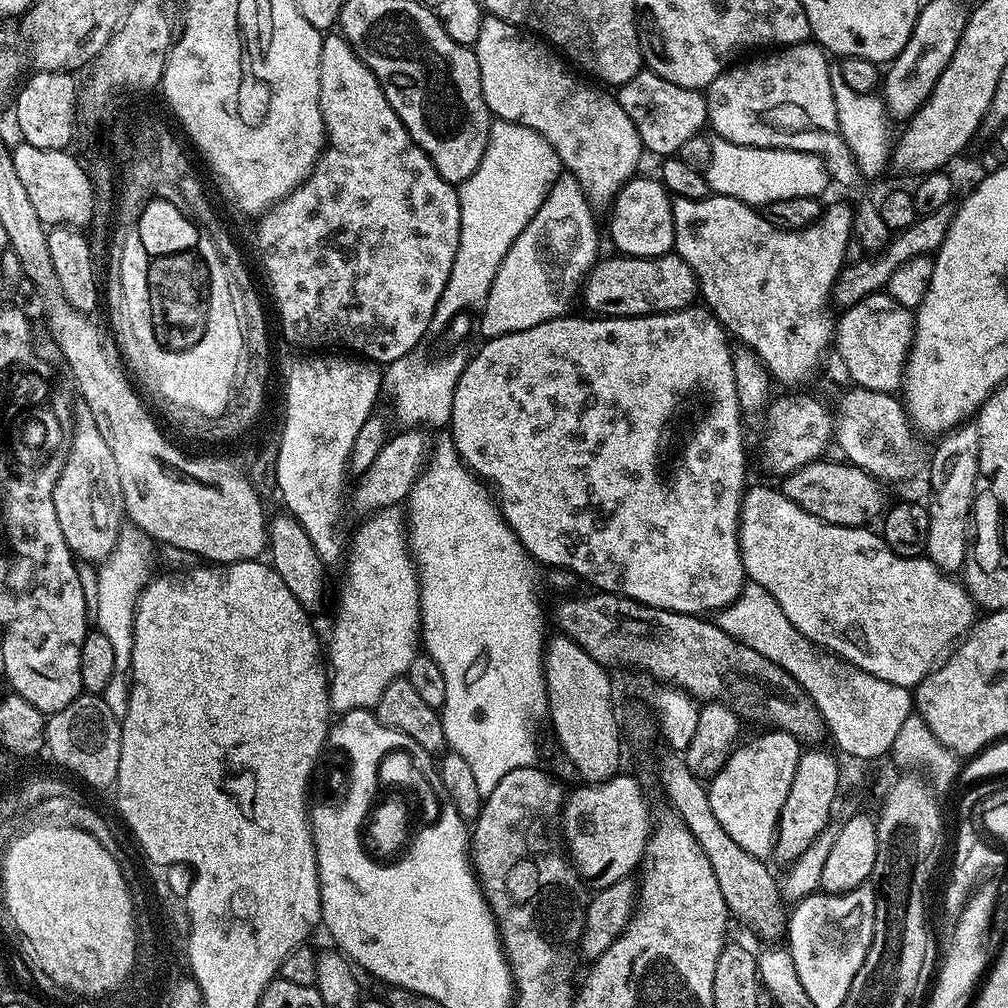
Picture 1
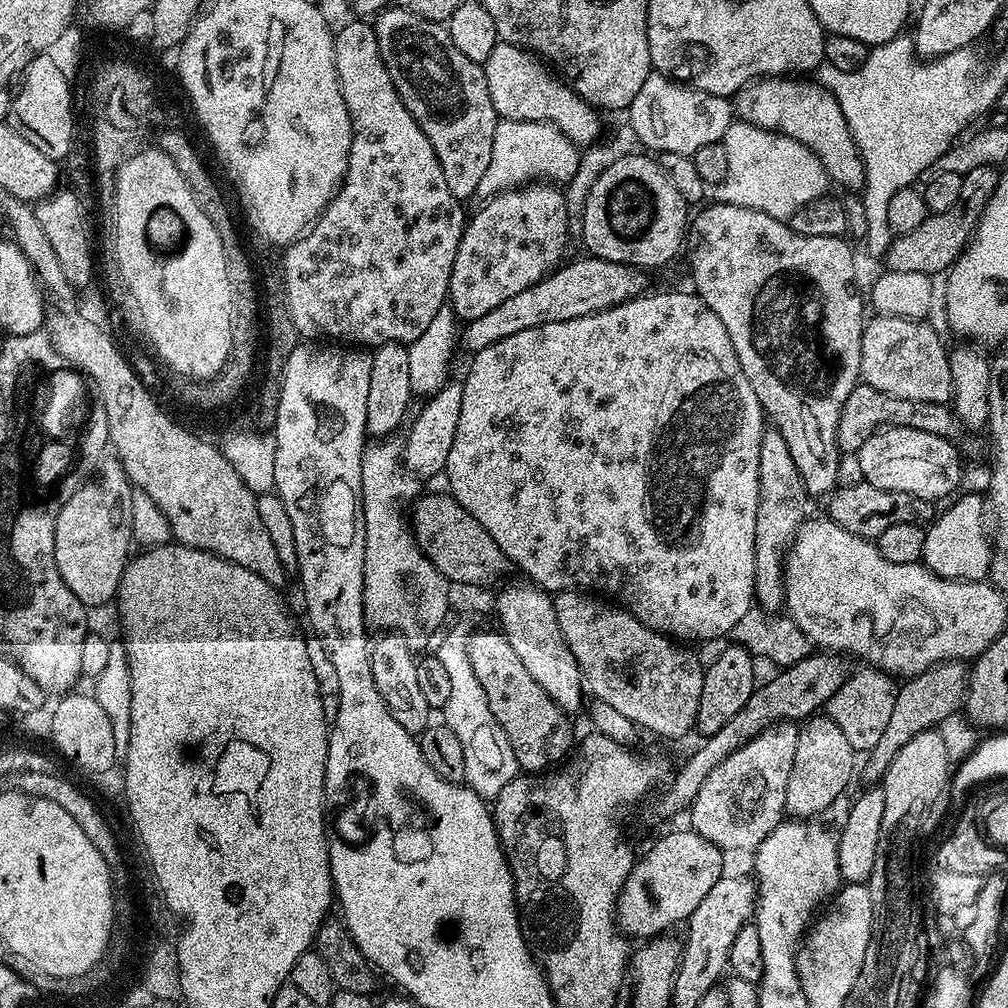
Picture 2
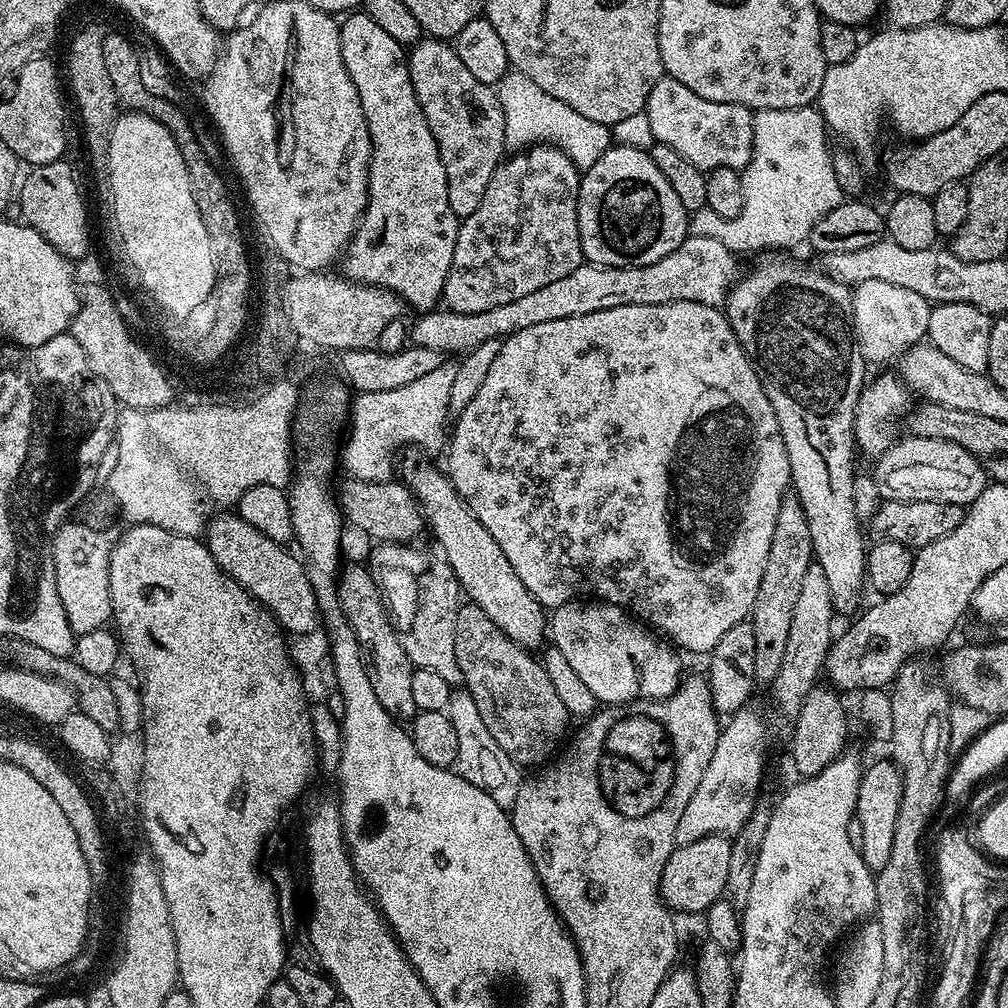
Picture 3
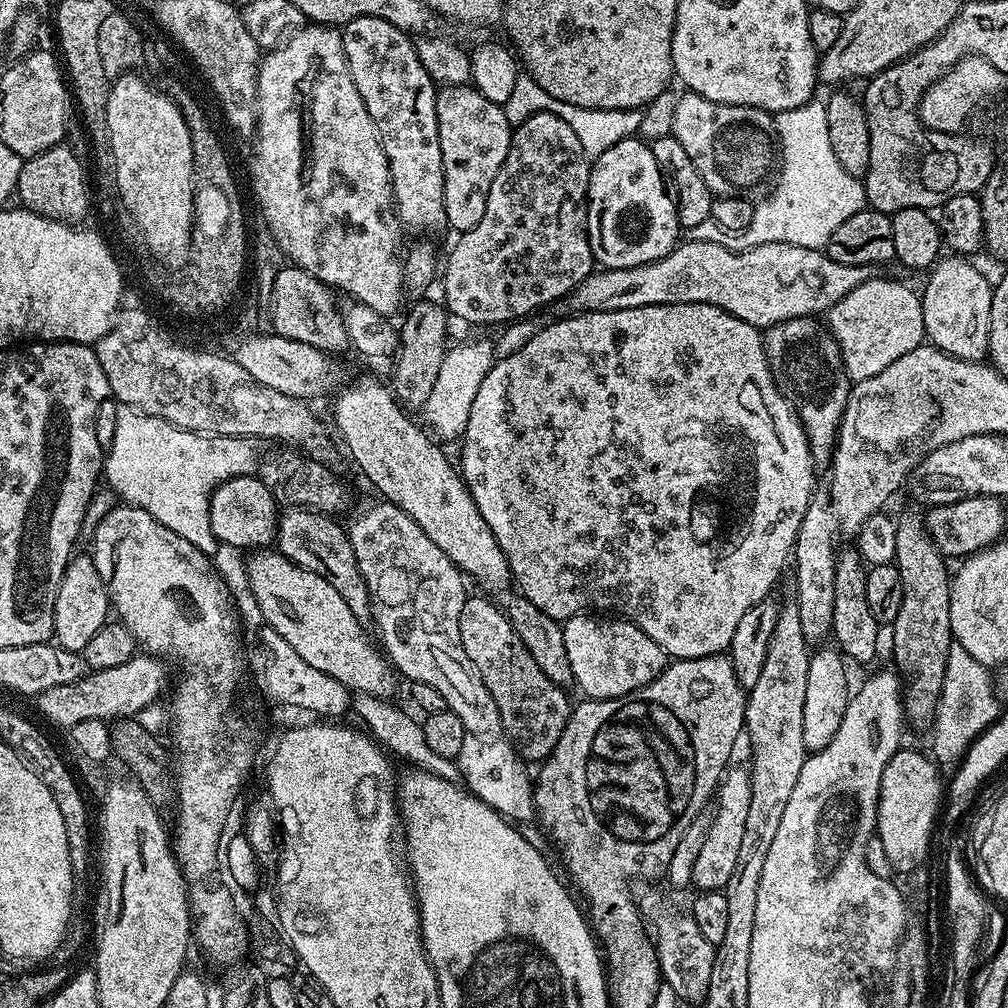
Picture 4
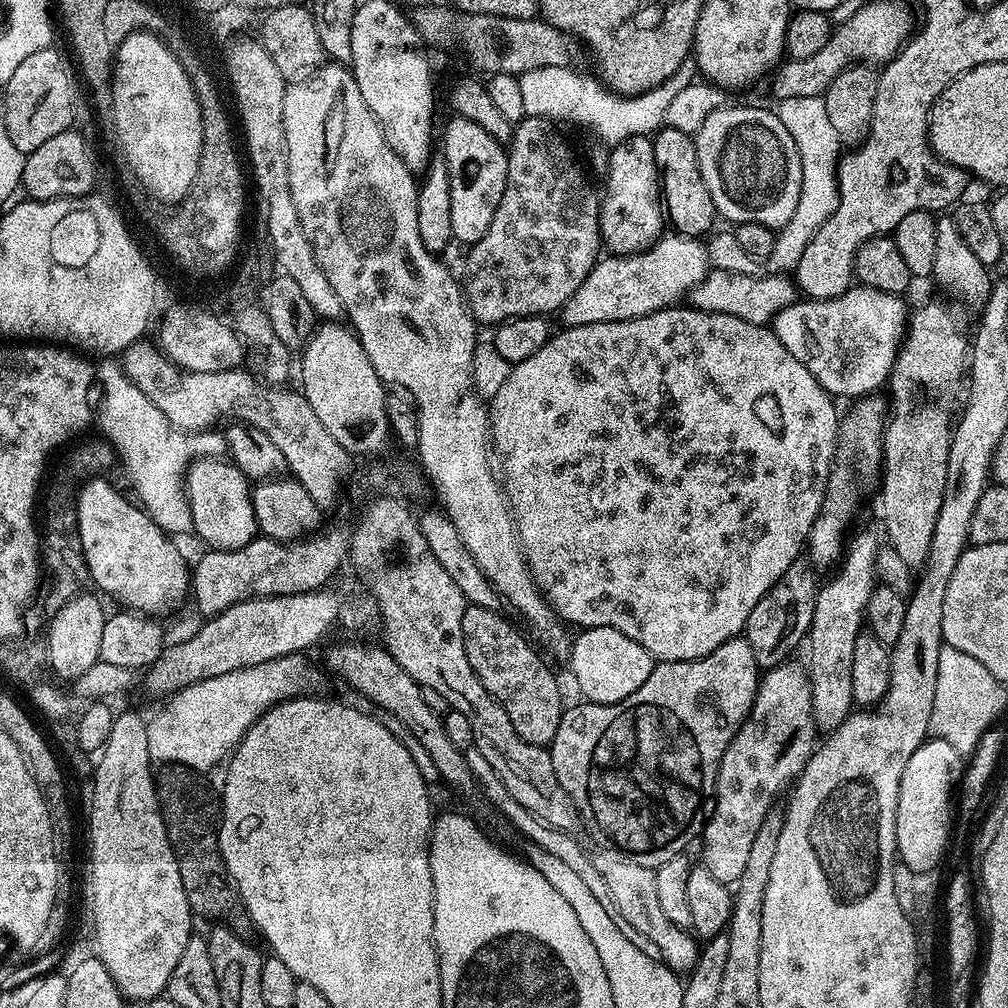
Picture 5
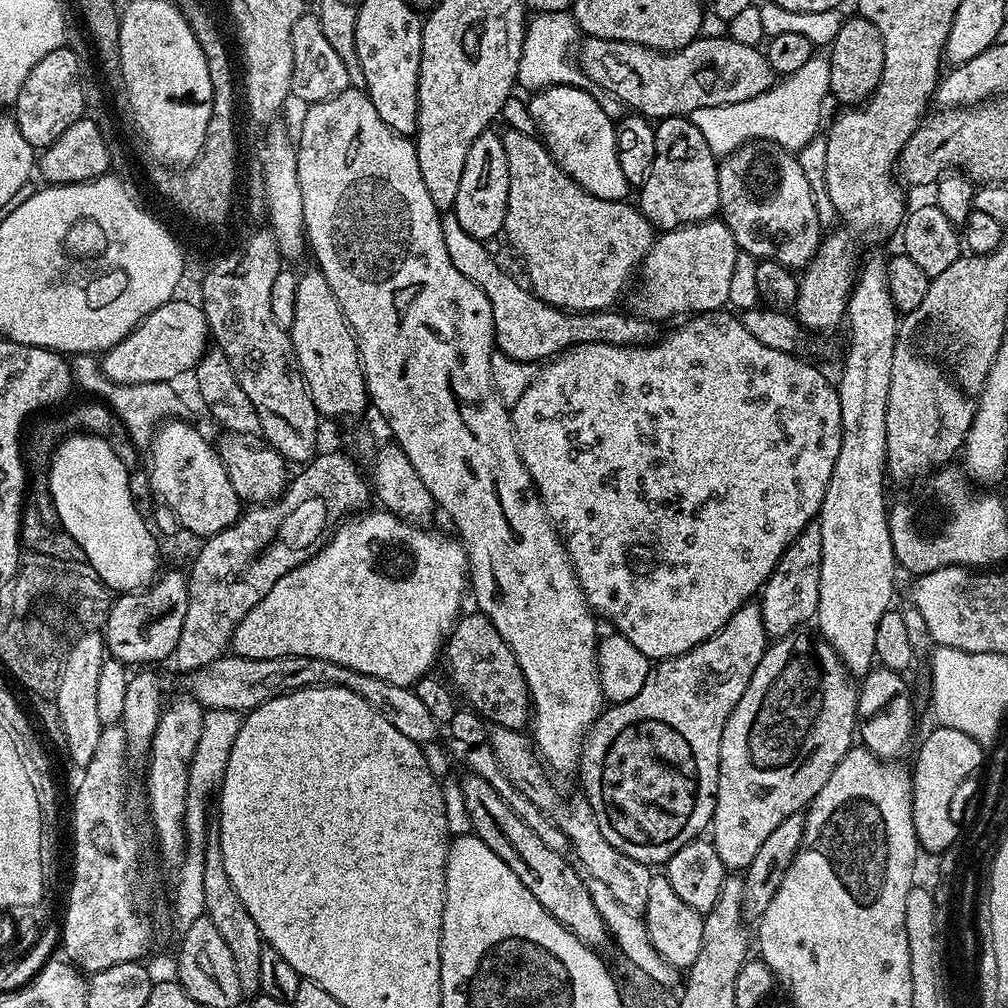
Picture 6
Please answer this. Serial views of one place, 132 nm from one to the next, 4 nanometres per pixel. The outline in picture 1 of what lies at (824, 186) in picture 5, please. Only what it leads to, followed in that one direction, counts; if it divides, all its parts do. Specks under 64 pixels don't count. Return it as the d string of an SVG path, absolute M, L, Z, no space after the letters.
M713 135L710 139L708 187L715 195L729 196L744 204L767 206L782 198L823 197L828 171L811 152L791 152L785 148L755 148Z

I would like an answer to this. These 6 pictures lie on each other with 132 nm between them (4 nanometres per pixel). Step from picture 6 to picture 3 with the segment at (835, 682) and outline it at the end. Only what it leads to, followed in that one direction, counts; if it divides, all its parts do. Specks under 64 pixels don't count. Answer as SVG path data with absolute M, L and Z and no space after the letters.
M711 835L698 838L698 842L681 844L673 848L666 862L666 870L662 870L660 879L660 897L664 903L677 913L707 912L714 901L724 896L726 874L730 874L731 853L732 840L726 836Z

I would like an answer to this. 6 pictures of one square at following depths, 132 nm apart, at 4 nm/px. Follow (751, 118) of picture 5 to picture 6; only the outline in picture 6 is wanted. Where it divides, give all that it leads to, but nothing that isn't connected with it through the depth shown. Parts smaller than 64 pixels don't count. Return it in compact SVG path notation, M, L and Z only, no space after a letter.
M754 140L723 157L718 164L718 190L724 225L730 234L734 234L739 251L750 253L757 261L773 260L786 268L803 270L820 249L822 225L814 206L810 182L799 159L782 145L768 140Z

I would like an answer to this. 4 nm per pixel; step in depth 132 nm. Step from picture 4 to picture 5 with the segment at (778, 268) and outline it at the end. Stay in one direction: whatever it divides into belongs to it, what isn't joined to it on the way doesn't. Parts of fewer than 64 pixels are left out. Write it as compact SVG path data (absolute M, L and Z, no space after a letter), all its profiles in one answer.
M713 267L708 275L694 286L690 293L691 307L703 312L721 312L734 318L742 318L751 324L771 325L772 320L786 306L795 304L798 299L798 289L791 279L784 274L734 274L727 267Z

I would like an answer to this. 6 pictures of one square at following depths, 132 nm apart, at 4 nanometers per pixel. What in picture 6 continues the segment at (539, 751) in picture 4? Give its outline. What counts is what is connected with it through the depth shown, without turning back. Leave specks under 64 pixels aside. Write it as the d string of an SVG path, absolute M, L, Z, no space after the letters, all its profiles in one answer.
M472 610L469 616L468 613L461 615L446 641L446 656L447 652L451 683L461 697L464 695L468 699L465 700L467 707L497 728L524 730L529 727L526 678L518 666L518 658L514 658L510 646L506 646L502 634L498 634L488 616L479 610Z

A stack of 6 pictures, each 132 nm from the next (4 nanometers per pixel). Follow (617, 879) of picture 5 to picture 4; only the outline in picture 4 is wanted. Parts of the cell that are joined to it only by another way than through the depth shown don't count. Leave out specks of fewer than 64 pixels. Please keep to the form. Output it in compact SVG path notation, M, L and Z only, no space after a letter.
M652 882L641 883L641 888L635 889L634 899L655 943L663 983L674 990L677 1001L703 1005L710 986L710 969L714 967L716 945L706 942L706 937L698 931L698 925L690 914L684 913L683 916L682 913L675 912L664 901L663 894L656 886Z

